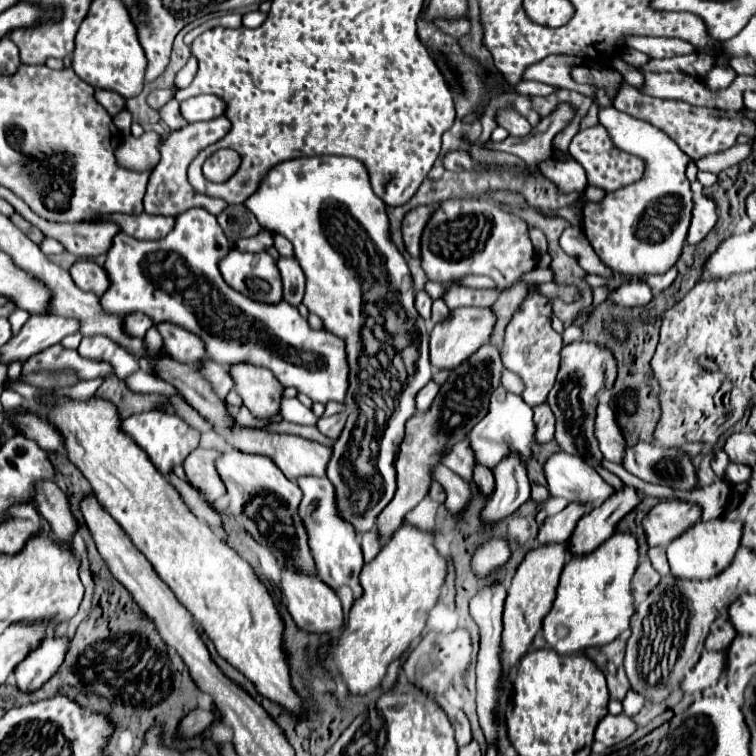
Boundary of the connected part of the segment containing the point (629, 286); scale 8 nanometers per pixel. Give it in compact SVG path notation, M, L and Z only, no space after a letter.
M624 283L610 293L610 301L622 307L644 305L652 299L652 289L646 283Z

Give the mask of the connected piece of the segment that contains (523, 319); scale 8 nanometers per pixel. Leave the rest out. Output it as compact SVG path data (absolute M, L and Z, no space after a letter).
M538 285L528 287L526 299L518 305L514 317L510 319L506 327L506 337L502 345L502 361L504 367L518 373L526 389L522 393L522 399L536 407L546 401L548 391L552 389L552 381L556 377L556 369L560 365L560 349L562 349L562 335L558 335L552 329L552 301L538 291Z

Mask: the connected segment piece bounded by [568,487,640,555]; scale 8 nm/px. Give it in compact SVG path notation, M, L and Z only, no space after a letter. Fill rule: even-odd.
M626 487L624 491L616 491L614 497L610 497L608 501L604 501L604 505L592 509L590 513L586 513L570 541L568 541L568 549L572 555L588 555L594 549L598 549L612 533L616 523L638 505L638 493L632 487Z

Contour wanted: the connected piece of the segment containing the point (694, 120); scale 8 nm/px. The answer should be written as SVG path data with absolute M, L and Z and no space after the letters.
M628 83L620 85L620 89L614 97L614 107L662 129L694 161L698 161L706 155L714 155L714 153L730 149L736 143L736 137L744 135L744 109L746 108L743 108L742 111L720 111L720 109L696 107L696 105L690 105L684 101L658 99L658 97L650 97L650 95L638 91L636 87L632 87Z

